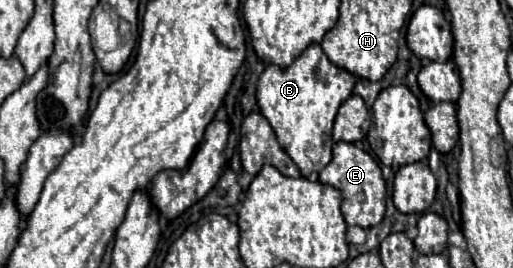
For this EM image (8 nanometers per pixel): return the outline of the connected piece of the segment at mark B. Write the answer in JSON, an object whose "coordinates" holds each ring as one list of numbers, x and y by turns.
{"coordinates":[[317,44,309,46,289,68,281,70,279,66,271,64,259,76,259,82,257,82,257,106,259,106,261,114,269,120,269,124,271,124,275,136,277,136,279,146,299,166,303,178,307,178,311,172,319,172,321,168,325,168,331,162,333,120,335,120,335,114,337,114,339,106,351,96,353,86,355,86,355,76,349,74,343,68,333,66,329,62,329,58,323,54,321,46,317,46]]}

